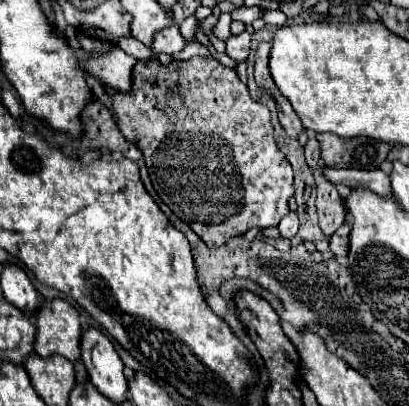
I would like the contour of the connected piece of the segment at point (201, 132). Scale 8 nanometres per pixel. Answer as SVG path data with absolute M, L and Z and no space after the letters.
M213 56L209 58L189 58L189 60L173 60L171 64L163 66L159 64L157 58L149 60L149 62L137 62L135 70L133 70L133 90L131 94L111 94L109 96L113 102L113 110L117 114L117 124L119 130L123 132L123 136L133 142L145 158L149 176L169 176L169 192L157 192L159 198L173 210L175 216L179 216L185 224L189 224L189 228L209 246L209 248L219 248L225 242L229 242L231 238L245 234L251 228L269 228L269 226L277 226L281 222L283 216L289 214L289 198L293 196L293 170L291 164L287 162L287 158L279 152L277 144L275 144L275 136L273 136L273 126L271 126L271 116L269 110L251 100L247 86L239 80L237 72L233 68L223 66L221 62L217 62Z

